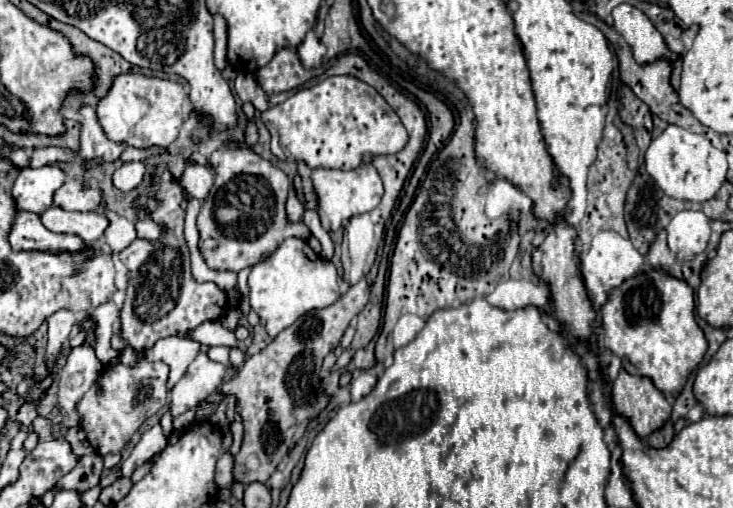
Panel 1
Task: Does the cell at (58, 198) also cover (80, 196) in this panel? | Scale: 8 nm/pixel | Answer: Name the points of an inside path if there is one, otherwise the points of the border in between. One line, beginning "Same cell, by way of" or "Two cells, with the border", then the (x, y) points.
Same cell, by way of (69, 197)

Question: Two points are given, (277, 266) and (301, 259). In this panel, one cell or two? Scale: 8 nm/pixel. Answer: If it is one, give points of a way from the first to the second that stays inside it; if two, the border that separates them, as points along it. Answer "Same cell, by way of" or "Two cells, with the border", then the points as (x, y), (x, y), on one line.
Same cell, by way of (292, 270)

